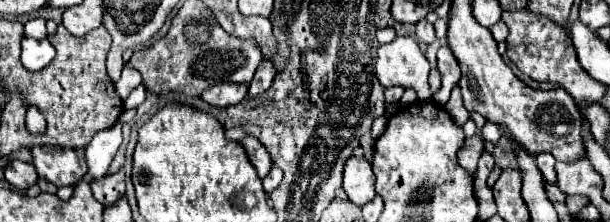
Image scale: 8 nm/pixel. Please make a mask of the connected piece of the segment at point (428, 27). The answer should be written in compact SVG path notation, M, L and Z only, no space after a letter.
M424 18L418 20L418 24L416 24L416 36L418 36L422 42L426 42L426 44L434 42L434 38L436 38L436 34L434 34L434 26L432 26L430 22L426 22Z

